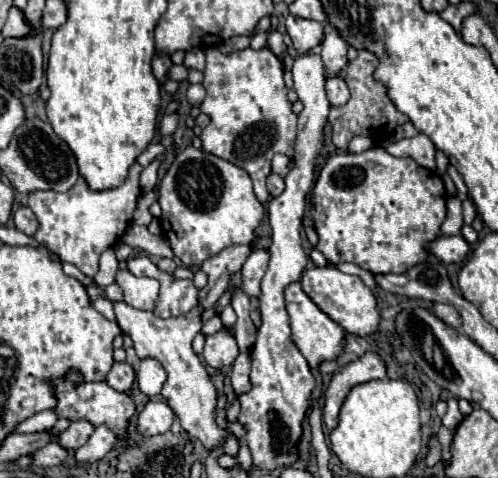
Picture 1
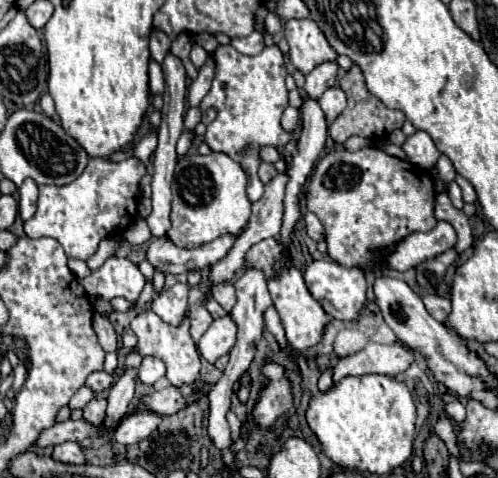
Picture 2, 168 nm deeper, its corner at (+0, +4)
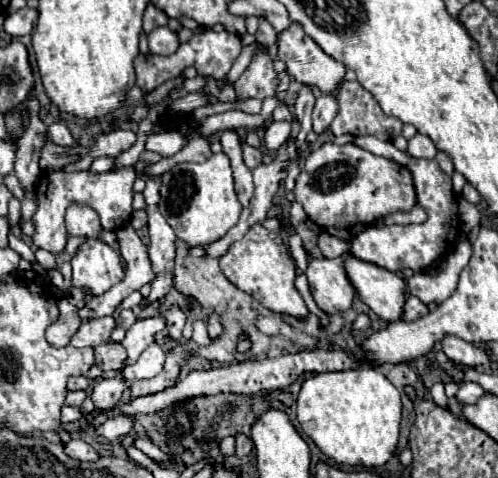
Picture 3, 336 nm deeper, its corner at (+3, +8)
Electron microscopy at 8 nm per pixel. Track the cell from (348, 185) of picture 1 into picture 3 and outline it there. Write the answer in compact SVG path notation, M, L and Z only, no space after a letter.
M323 144L311 152L295 184L295 198L309 220L331 236L353 240L361 230L393 212L409 212L417 204L411 172L387 158L375 156L355 144Z

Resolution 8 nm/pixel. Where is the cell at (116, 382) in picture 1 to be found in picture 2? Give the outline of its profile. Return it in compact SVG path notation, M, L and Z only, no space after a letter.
M94 372L94 374L88 376L86 386L88 386L92 392L108 390L108 388L112 386L112 374L106 374L106 372Z

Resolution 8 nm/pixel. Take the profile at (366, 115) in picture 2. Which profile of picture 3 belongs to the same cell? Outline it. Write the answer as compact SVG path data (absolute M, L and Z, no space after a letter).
M343 82L337 92L339 112L331 122L331 132L341 134L373 134L379 140L393 140L401 134L403 122L395 116L385 116L375 98L359 82Z

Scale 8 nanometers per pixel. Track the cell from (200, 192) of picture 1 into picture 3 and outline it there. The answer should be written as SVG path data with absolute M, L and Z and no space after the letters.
M225 152L213 154L205 162L183 162L161 176L161 210L169 220L173 232L187 246L209 244L229 228L233 228L241 214L241 202L233 186L233 170Z

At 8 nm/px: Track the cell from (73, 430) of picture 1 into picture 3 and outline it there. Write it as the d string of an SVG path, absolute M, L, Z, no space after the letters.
M119 376L111 378L111 380L99 380L91 392L91 400L93 400L95 408L109 410L109 408L117 406L121 402L121 394L127 386L129 386L129 382Z

